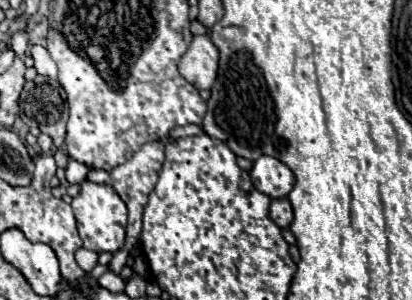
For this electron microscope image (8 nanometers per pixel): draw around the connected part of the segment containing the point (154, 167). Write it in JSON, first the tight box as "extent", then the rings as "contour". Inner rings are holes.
{"extent":[107,142,165,274],"contour":[[[149,142],[145,146],[141,146],[131,160],[127,160],[125,164],[113,168],[111,172],[111,186],[113,190],[119,194],[119,198],[127,204],[127,210],[129,210],[129,224],[127,224],[127,240],[125,240],[125,246],[123,250],[119,250],[113,260],[107,264],[107,270],[113,272],[113,274],[119,274],[121,268],[125,266],[125,260],[129,256],[129,250],[137,244],[137,238],[139,238],[139,232],[141,232],[141,216],[143,216],[143,208],[145,208],[145,202],[147,202],[147,196],[149,196],[149,190],[153,190],[155,182],[157,182],[157,172],[161,170],[163,166],[163,160],[165,160],[165,154],[163,154],[163,144],[161,142]]]}

